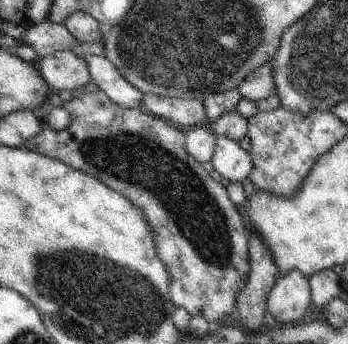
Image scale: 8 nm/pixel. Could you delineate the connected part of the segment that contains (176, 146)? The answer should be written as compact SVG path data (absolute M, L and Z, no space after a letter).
M103 91L99 92L83 92L79 97L72 99L68 102L59 103L62 107L69 111L71 116L70 127L63 131L53 131L44 122L44 118L41 120L41 133L37 134L34 138L31 138L28 142L25 142L22 147L29 151L38 152L40 154L46 154L50 158L56 158L66 162L68 166L72 168L78 168L94 178L98 178L100 182L104 182L106 186L122 192L134 206L142 208L145 217L149 222L149 225L153 228L155 234L155 243L157 246L158 258L166 265L169 275L171 276L170 296L172 302L176 307L183 306L190 314L190 316L201 315L212 325L212 327L219 325L223 320L228 318L234 310L236 310L236 301L239 292L247 285L249 279L249 272L251 271L250 257L249 257L249 230L244 225L244 220L230 197L226 193L226 187L212 179L212 176L206 171L206 168L201 162L198 162L185 147L185 134L180 132L178 128L174 127L173 122L169 122L164 117L157 117L150 112L146 112L143 109L127 109L115 102L112 102L111 98Z

